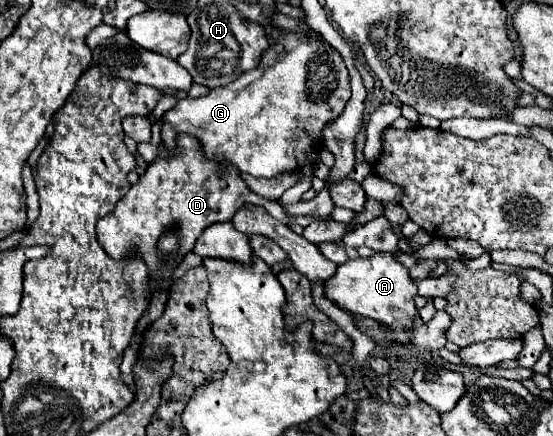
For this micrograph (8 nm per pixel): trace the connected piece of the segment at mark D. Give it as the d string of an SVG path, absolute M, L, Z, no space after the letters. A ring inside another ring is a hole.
M178 135L176 141L178 149L174 159L158 157L152 165L148 165L146 173L138 179L138 183L132 185L130 191L118 201L116 209L108 217L98 221L98 243L114 261L124 261L132 257L142 259L148 267L150 279L156 279L164 271L164 255L158 253L156 245L166 231L174 231L178 235L178 251L170 257L172 265L176 265L188 251L192 251L194 241L206 227L210 227L212 223L230 221L236 213L236 207L248 203L264 207L276 221L284 225L308 227L312 221L316 221L316 217L286 215L278 201L268 201L260 199L258 195L252 195L252 191L248 191L248 187L240 183L236 167L214 165L208 159L204 159L200 143L192 135ZM218 169L226 169L226 173L218 175Z

